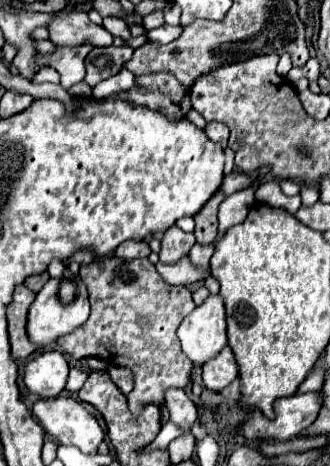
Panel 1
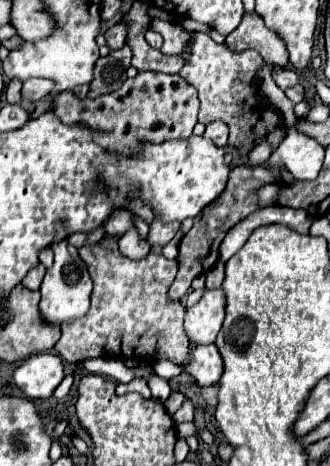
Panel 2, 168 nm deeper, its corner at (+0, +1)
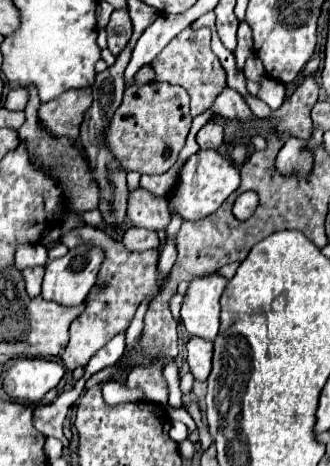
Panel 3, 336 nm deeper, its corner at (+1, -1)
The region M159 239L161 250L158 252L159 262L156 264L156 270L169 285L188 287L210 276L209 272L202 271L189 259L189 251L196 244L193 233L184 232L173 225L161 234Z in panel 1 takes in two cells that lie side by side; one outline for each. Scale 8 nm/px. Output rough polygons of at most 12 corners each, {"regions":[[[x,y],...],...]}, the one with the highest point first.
{"regions":[[[176,225],[159,236],[159,261],[176,265],[196,244]],[[188,255],[176,265],[159,261],[156,270],[169,285],[186,287],[210,276]]]}

